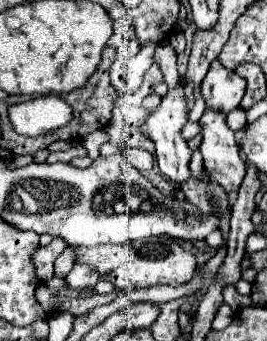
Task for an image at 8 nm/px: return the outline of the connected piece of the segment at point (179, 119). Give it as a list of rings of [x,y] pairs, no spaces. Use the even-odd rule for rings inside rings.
[[[184,87],[168,91],[160,103],[160,107],[156,111],[150,113],[150,117],[146,119],[146,123],[142,125],[142,133],[146,137],[150,137],[156,145],[156,157],[158,157],[158,167],[162,171],[162,175],[166,175],[172,181],[176,181],[178,185],[182,184],[182,175],[184,175],[184,183],[190,179],[190,149],[188,143],[182,139],[180,129],[184,127],[188,119],[186,113],[186,101],[184,101]],[[184,165],[184,171],[182,171]]]

